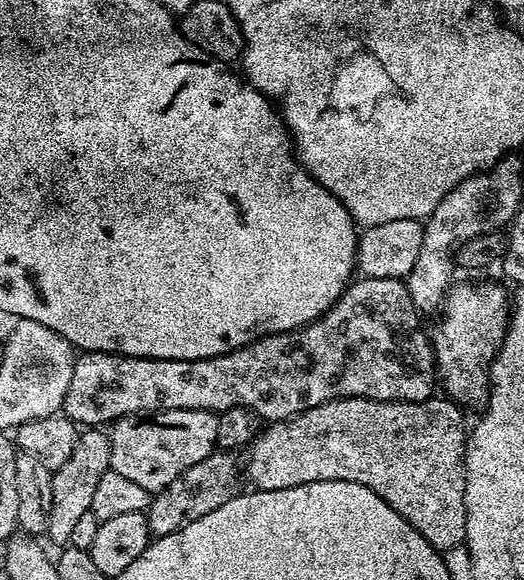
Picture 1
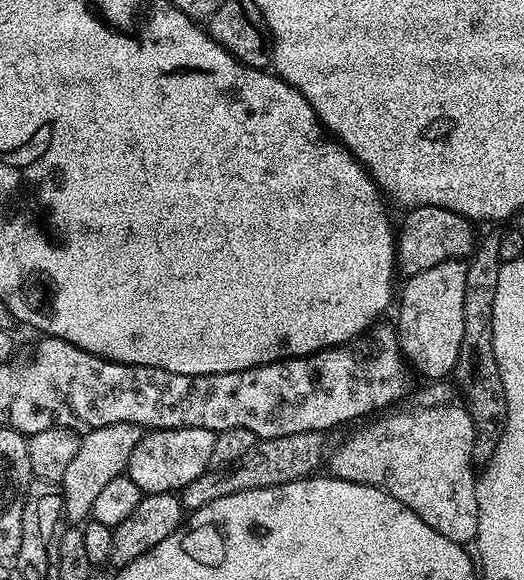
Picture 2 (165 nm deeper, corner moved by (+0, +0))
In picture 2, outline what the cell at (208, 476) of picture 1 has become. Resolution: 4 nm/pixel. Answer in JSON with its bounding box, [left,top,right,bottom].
[181,432,325,512]

